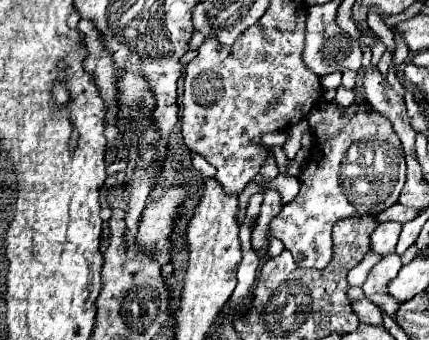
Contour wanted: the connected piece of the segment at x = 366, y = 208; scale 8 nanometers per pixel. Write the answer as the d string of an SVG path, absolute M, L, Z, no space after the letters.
M328 103L326 109L310 111L308 121L316 139L310 151L312 157L308 159L300 175L300 193L272 219L270 235L284 243L284 247L292 253L294 261L300 267L324 269L332 259L332 225L346 217L376 215L386 207L394 205L406 181L406 163L402 143L394 133L392 123L374 109L368 109L360 103L352 103L346 111L340 111L334 103Z

